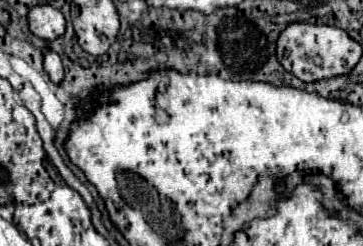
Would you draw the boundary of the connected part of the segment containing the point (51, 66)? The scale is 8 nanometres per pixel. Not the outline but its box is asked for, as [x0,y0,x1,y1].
[45,49,63,85]

